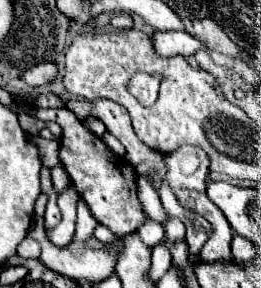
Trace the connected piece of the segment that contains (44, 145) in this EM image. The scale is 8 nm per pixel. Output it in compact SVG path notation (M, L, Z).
M31 136L31 142L39 148L39 154L41 154L41 160L45 166L57 166L59 164L59 142L57 140L43 140L43 138L37 138L37 136Z

